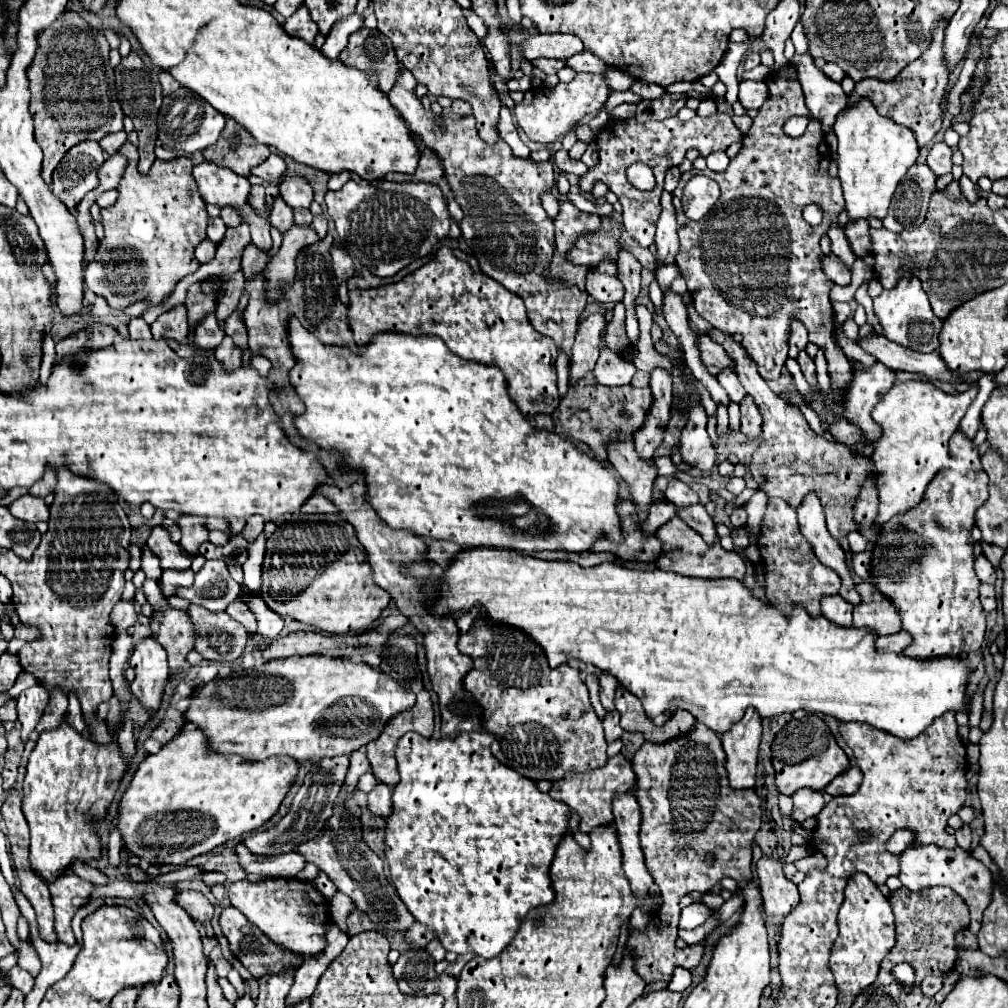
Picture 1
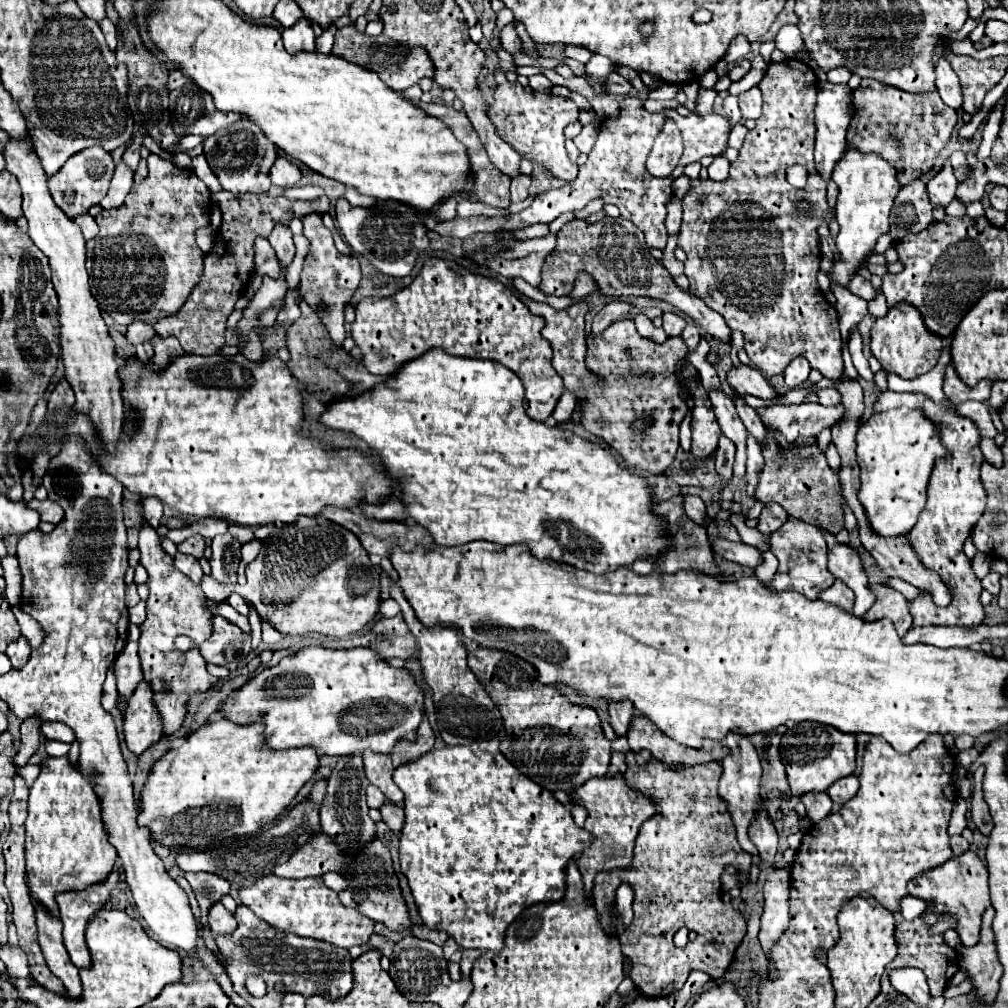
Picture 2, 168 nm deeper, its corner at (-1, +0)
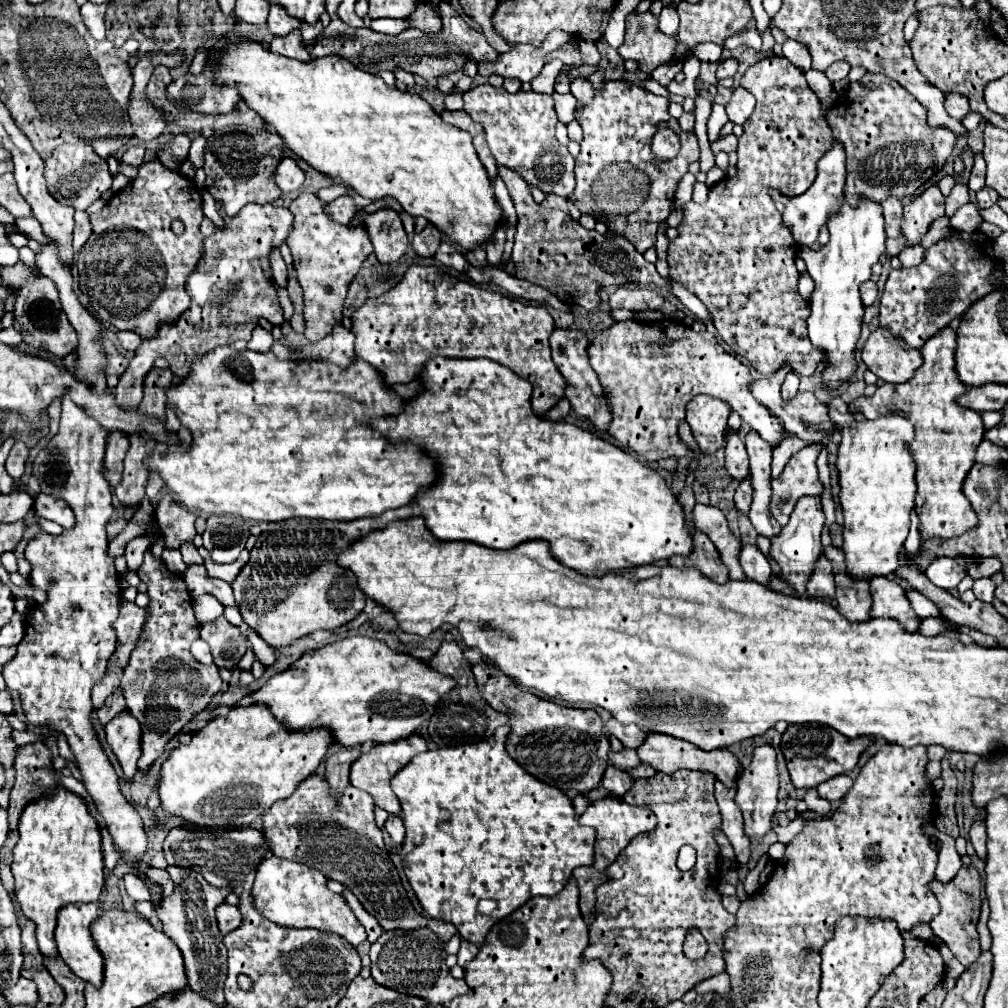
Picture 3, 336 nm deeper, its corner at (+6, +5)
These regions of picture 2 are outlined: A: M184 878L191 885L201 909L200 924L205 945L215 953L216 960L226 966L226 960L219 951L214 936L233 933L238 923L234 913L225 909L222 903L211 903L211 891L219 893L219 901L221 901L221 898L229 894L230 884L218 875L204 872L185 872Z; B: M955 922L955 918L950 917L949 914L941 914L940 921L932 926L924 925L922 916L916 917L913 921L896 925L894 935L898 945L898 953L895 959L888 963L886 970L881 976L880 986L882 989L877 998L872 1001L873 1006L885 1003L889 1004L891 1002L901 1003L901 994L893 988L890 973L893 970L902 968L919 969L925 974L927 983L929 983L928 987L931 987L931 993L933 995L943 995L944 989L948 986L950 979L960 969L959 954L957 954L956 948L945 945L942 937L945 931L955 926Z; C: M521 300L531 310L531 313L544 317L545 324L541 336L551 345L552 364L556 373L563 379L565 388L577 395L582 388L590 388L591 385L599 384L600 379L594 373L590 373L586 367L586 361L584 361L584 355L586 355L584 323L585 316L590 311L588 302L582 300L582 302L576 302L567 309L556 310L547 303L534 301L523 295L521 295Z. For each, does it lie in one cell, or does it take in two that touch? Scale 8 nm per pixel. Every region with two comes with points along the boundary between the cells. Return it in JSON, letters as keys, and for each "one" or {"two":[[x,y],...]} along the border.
{"A":{"two":[[215,904],[210,907],[207,914],[207,926],[213,936]]},"B":"one","C":"one"}

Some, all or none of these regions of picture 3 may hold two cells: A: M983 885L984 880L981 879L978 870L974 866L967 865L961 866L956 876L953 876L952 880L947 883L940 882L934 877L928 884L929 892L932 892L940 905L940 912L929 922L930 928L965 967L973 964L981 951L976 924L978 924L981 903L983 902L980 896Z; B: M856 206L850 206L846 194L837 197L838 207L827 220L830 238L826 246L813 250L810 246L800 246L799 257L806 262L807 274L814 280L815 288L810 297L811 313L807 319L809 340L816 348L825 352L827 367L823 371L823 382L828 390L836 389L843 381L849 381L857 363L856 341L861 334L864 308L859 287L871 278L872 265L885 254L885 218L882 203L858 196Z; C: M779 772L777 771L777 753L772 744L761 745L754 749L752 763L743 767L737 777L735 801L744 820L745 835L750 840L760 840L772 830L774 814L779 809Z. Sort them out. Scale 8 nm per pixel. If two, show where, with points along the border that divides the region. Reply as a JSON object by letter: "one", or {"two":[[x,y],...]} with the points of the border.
{"A":"one","B":"one","C":"one"}

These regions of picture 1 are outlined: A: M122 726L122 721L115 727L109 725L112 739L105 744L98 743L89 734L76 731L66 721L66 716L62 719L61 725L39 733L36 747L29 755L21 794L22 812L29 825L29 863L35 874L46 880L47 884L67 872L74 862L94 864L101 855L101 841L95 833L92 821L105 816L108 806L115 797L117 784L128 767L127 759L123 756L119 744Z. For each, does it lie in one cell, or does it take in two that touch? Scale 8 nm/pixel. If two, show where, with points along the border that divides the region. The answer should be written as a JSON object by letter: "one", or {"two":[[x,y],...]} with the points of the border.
{"A":"one"}

